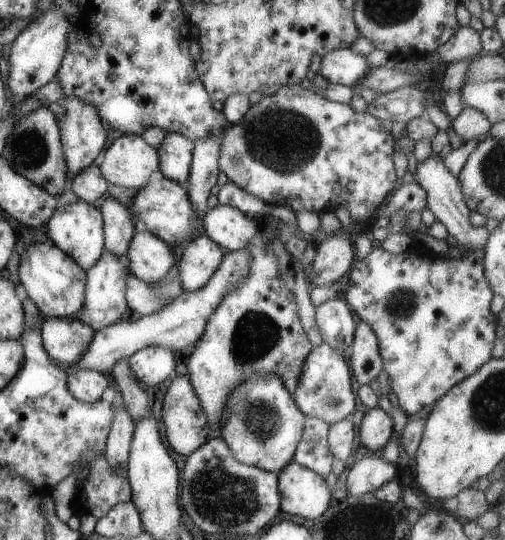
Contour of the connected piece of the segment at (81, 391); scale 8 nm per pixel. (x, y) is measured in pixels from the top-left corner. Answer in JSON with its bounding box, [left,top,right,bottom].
[68,370,109,403]

